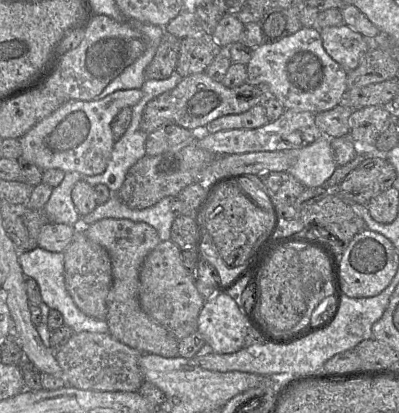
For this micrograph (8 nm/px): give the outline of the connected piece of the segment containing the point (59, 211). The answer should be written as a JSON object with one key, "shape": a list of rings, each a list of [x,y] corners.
{"shape":[[[66,172],[62,182],[52,189],[51,196],[44,208],[49,223],[66,224],[78,230],[80,215],[77,212],[71,192],[74,185],[83,179],[78,172]]]}

